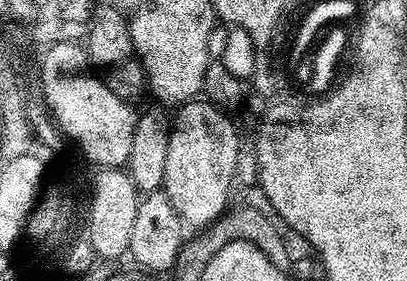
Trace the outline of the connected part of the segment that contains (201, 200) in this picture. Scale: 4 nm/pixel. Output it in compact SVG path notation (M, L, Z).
M204 98L180 104L176 111L169 129L163 190L186 224L194 223L194 228L204 229L230 206L229 190L235 187L241 139L236 125L225 116L228 114Z

